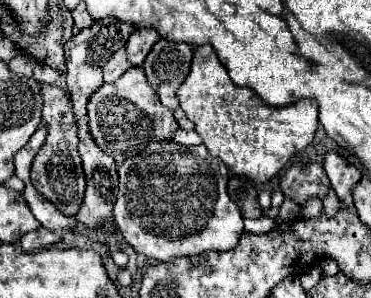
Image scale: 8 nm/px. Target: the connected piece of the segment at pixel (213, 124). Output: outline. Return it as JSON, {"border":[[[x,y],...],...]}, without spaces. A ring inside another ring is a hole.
{"border":[[[198,46],[194,50],[190,74],[176,96],[184,114],[196,124],[196,132],[202,136],[208,152],[254,184],[264,184],[276,176],[296,152],[312,142],[318,128],[318,104],[298,100],[282,108],[270,108],[254,90],[236,86],[230,80],[228,70],[220,64],[212,46]]]}

